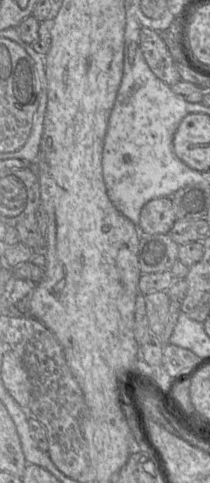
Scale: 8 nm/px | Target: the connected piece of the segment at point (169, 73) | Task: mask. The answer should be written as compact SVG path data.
M142 27L140 48L151 71L169 86L181 81L175 62L159 33Z

